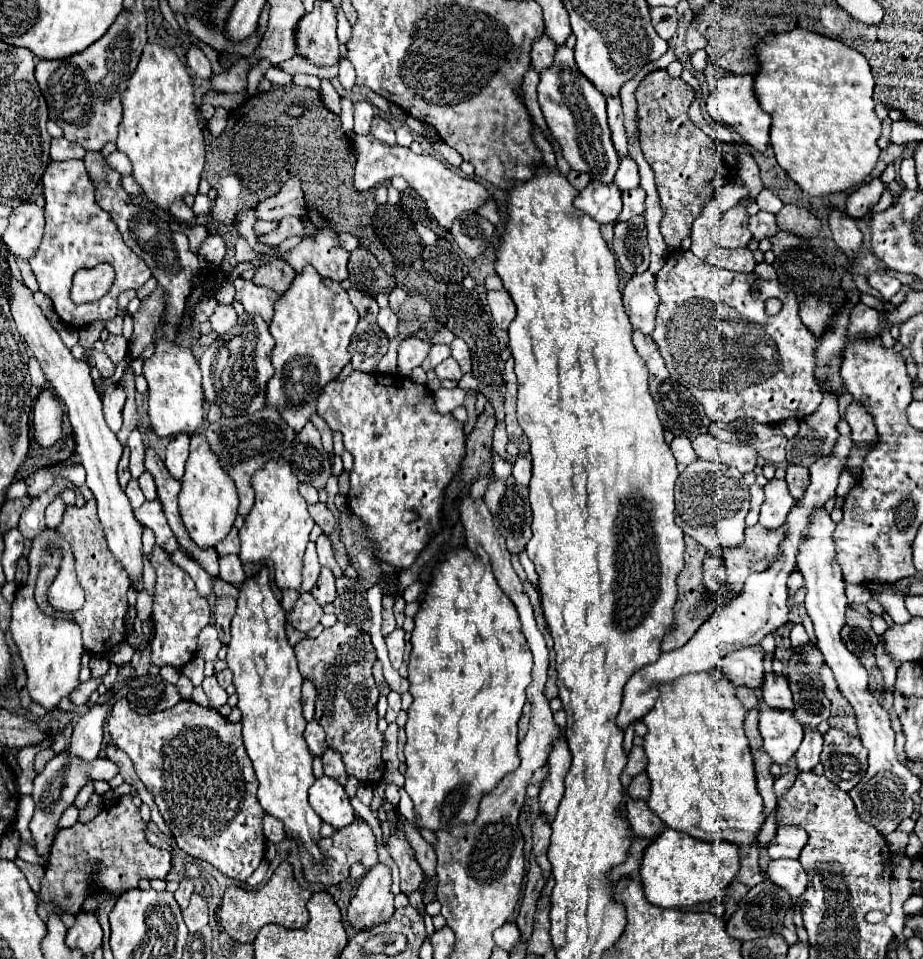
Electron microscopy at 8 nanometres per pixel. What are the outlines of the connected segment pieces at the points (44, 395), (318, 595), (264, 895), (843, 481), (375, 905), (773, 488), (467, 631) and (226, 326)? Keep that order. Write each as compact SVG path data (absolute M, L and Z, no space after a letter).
M41 389L33 405L33 437L41 447L51 447L61 439L63 409L51 389Z
M325 567L321 569L319 579L311 589L311 595L315 597L315 601L319 601L321 607L327 603L333 603L333 599L335 599L335 577L329 569L325 569Z
M281 863L275 873L271 875L269 883L259 891L245 891L237 885L231 885L223 893L223 903L219 909L221 925L231 935L231 939L241 943L253 943L257 931L267 923L279 923L287 929L299 929L309 921L307 913L307 901L311 893L307 889L301 889L299 883L293 877L293 869L289 863Z
M845 469L843 473L841 473L841 479L839 479L839 487L837 487L837 497L845 497L847 493L849 493L849 489L855 485L855 479L849 475L849 471Z
M377 863L363 875L357 895L351 899L347 919L357 931L361 931L389 921L393 911L391 869L383 863Z
M771 479L763 489L765 489L765 501L761 505L759 523L769 529L781 527L787 519L787 513L791 511L791 505L795 505L795 499L791 497L787 483L781 479Z
M477 547L477 551L469 551L469 549L451 549L445 555L445 561L441 561L435 571L433 571L433 581L431 581L431 591L425 591L425 597L421 599L421 609L417 611L417 615L413 617L415 621L415 629L411 633L411 659L409 659L409 693L413 695L413 703L407 711L407 745L405 745L405 791L409 793L409 797L413 799L415 805L415 813L419 815L417 819L417 827L427 827L431 831L437 829L449 829L449 823L459 823L459 821L473 821L477 815L477 805L483 797L483 793L491 791L497 787L497 783L511 773L515 767L519 767L519 755L517 751L517 721L521 717L521 709L525 705L525 689L531 681L531 667L533 667L533 657L531 651L527 647L527 641L521 633L521 625L519 625L519 615L515 613L515 607L511 605L511 599L499 589L495 575L491 571L489 565L489 557L483 549Z
M217 305L213 315L209 317L209 323L213 331L217 331L219 335L225 335L237 323L237 313L231 305Z

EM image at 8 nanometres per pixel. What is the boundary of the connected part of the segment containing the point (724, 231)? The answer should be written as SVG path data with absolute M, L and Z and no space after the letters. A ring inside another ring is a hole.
M737 203L729 211L725 211L713 229L715 243L725 249L747 247L747 243L751 239L751 231L747 229L747 221L749 221L749 213L743 203Z

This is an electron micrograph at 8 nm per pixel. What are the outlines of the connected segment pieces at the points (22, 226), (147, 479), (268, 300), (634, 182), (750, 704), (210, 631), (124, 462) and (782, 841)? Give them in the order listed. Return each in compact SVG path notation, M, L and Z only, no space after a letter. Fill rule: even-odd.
M21 203L9 217L9 227L3 233L3 241L15 257L29 261L41 245L43 227L43 209L35 203Z
M145 471L145 473L139 477L139 485L141 485L141 491L143 491L143 495L145 495L147 501L153 501L153 499L157 497L157 487L155 487L155 481L151 479L151 473Z
M237 279L235 299L243 303L247 313L257 313L257 315L263 317L265 323L269 323L271 317L273 317L273 305L279 299L279 295L273 293L271 289L267 289L267 287L259 287L251 281Z
M627 155L617 173L615 173L615 181L613 181L621 191L627 191L627 189L635 189L639 187L639 171L637 171L637 163Z
M739 686L736 687L736 693L747 711L750 711L757 705L758 699L752 689L750 690L748 687Z
M207 625L207 627L199 633L197 655L203 657L205 661L215 661L219 649L221 649L221 641L219 641L219 637L217 637L217 631L215 631L213 625Z
M125 447L123 449L123 457L121 457L121 461L119 461L119 467L117 467L117 477L119 477L119 485L121 487L125 487L127 485L127 481L131 479L131 475L129 475L129 447Z
M779 827L775 839L769 843L769 859L797 859L803 845L807 843L807 833L801 827Z

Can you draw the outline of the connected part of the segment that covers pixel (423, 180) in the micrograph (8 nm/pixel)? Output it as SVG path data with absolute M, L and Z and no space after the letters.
M371 133L355 135L353 151L357 157L357 165L355 165L355 187L357 189L373 189L373 187L381 185L383 181L389 181L391 177L401 175L409 181L409 187L413 187L423 197L423 201L427 203L427 209L433 213L435 221L445 229L449 229L451 221L455 217L459 217L461 213L477 211L477 207L483 205L485 199L491 199L487 189L483 189L483 185L479 185L467 177L461 177L457 171L449 169L447 165L433 159L431 155L415 155L407 147L387 145L379 139L375 139Z

